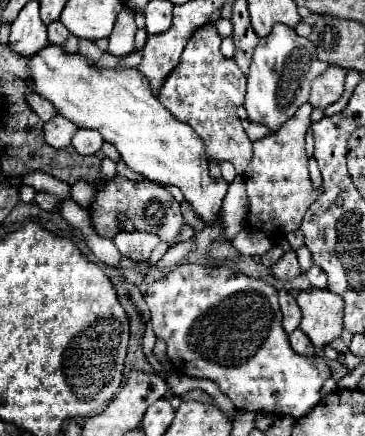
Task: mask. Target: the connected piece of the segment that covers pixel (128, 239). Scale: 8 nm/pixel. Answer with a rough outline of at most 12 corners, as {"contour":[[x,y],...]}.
{"contour":[[123,231],[113,243],[133,261],[149,259],[159,237]]}

